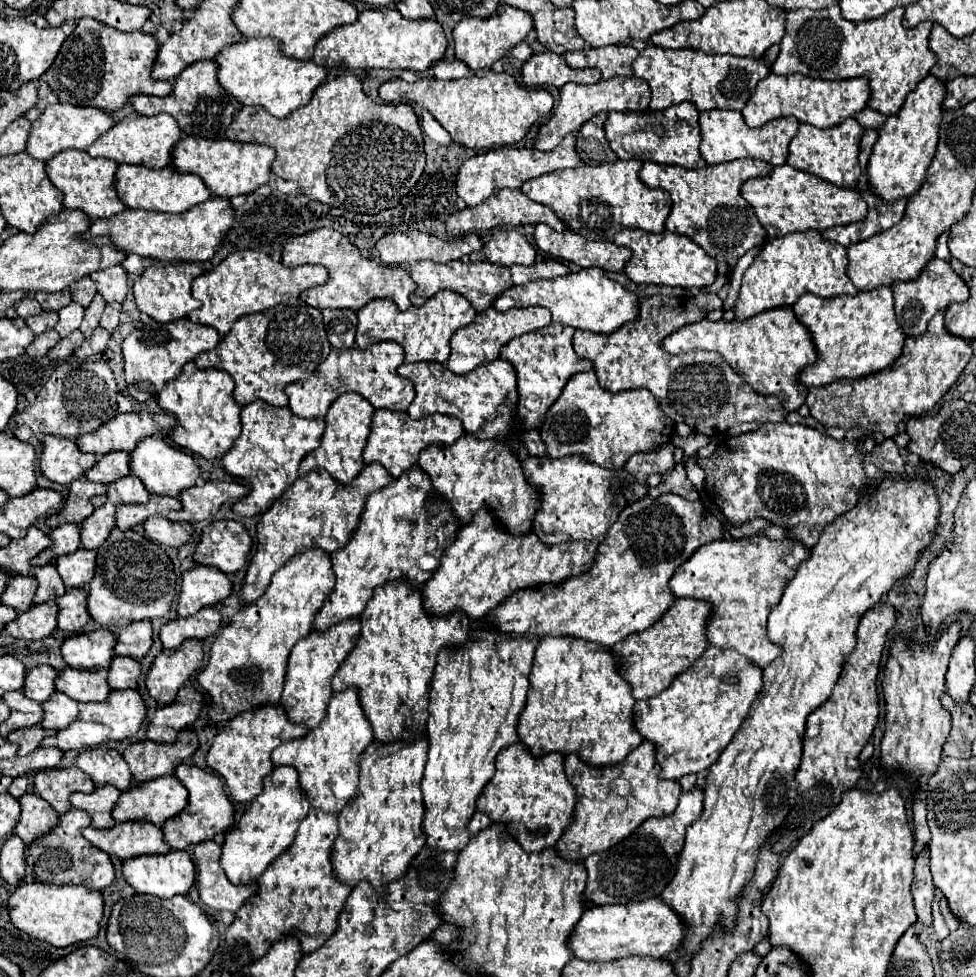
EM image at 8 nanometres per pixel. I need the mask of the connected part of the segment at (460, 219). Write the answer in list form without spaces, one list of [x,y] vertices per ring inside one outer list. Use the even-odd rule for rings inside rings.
[[[499,190],[497,194],[493,194],[491,198],[487,198],[483,204],[479,206],[469,206],[465,210],[459,210],[453,214],[453,220],[447,220],[447,232],[451,236],[465,236],[465,234],[473,234],[473,232],[485,232],[491,228],[503,228],[503,226],[525,226],[525,224],[547,224],[553,230],[561,232],[565,230],[565,224],[561,222],[561,218],[547,206],[531,200],[527,194],[523,194],[521,190]]]

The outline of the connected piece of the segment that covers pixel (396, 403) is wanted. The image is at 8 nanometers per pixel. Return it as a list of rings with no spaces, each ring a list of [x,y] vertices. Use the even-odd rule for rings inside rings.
[[[377,342],[371,348],[331,348],[329,356],[319,364],[315,374],[307,380],[299,380],[287,386],[285,394],[289,398],[289,408],[293,414],[301,418],[323,418],[327,414],[327,408],[331,402],[345,394],[345,392],[357,392],[363,398],[371,402],[373,408],[389,408],[389,410],[401,410],[405,412],[407,406],[415,398],[415,390],[411,380],[401,378],[397,374],[397,368],[403,364],[405,352],[395,342]]]

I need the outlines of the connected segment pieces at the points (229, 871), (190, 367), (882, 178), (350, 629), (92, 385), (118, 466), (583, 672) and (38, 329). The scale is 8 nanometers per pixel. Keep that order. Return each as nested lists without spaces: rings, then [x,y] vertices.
[[[275,766],[269,776],[263,780],[263,792],[247,806],[241,820],[227,832],[221,856],[221,868],[233,884],[251,884],[255,882],[267,866],[283,854],[299,828],[299,822],[307,816],[311,802],[303,790],[299,790],[297,774],[293,766]]]
[[[187,362],[181,374],[167,382],[157,402],[165,412],[177,418],[173,442],[207,460],[221,458],[241,434],[241,406],[233,398],[233,378],[223,370],[199,370],[193,362]]]
[[[935,76],[923,78],[917,88],[907,96],[901,110],[885,120],[885,124],[879,130],[879,138],[873,146],[873,152],[869,156],[867,174],[871,188],[879,198],[891,202],[897,198],[907,198],[919,190],[923,184],[927,166],[935,154],[937,148],[937,130],[941,122],[941,102],[947,94],[947,88],[941,80]]]
[[[347,618],[345,622],[333,624],[327,630],[311,630],[291,650],[287,678],[285,678],[285,690],[281,694],[281,704],[285,706],[291,722],[303,722],[309,728],[315,728],[325,718],[325,710],[327,710],[327,704],[333,694],[331,678],[333,678],[335,670],[339,668],[339,664],[347,658],[349,650],[359,640],[359,634],[361,634],[361,620]]]
[[[69,358],[61,362],[59,368],[51,374],[47,384],[37,394],[35,402],[29,404],[21,414],[15,416],[15,422],[27,424],[35,436],[61,436],[67,440],[77,440],[83,434],[95,432],[101,424],[115,418],[117,412],[117,382],[115,374],[105,360],[97,358]]]
[[[111,452],[111,454],[105,454],[101,456],[101,460],[91,468],[87,470],[87,480],[91,482],[103,482],[103,484],[111,484],[119,478],[125,478],[131,474],[131,468],[129,468],[129,454],[127,452]]]
[[[545,636],[535,650],[533,670],[529,674],[527,704],[519,716],[517,732],[521,742],[535,756],[543,756],[547,752],[575,752],[593,766],[617,764],[643,742],[643,736],[635,732],[633,708],[635,698],[631,694],[631,684],[621,678],[619,660],[615,658],[611,648],[603,648],[597,642],[583,642],[581,638]]]
[[[43,312],[43,314],[39,314],[39,316],[27,318],[25,322],[27,322],[27,326],[29,326],[35,334],[41,334],[41,332],[45,332],[45,330],[49,330],[49,328],[55,326],[55,322],[57,322],[57,312]]]

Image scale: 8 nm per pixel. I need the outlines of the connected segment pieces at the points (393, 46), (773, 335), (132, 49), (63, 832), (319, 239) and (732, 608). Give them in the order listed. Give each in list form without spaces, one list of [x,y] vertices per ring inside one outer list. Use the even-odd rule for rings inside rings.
[[[395,8],[363,10],[357,22],[339,26],[335,32],[321,38],[315,46],[313,62],[327,68],[389,68],[425,72],[445,54],[447,38],[441,24],[433,18],[407,20]]]
[[[773,308],[765,310],[747,320],[701,320],[683,330],[669,334],[663,340],[663,348],[669,354],[685,354],[691,350],[711,350],[725,358],[725,362],[759,394],[775,396],[787,412],[797,410],[807,396],[807,388],[799,382],[803,366],[815,362],[815,344],[805,326],[795,318],[793,308]]]
[[[81,18],[75,32],[61,46],[53,66],[43,74],[45,82],[53,88],[61,102],[75,106],[95,106],[105,112],[115,112],[135,94],[169,96],[171,82],[151,78],[151,70],[159,52],[153,34],[145,32],[119,32],[111,26],[99,24],[93,18]]]
[[[73,808],[59,818],[59,826],[47,838],[41,838],[41,842],[35,842],[35,846],[27,848],[27,864],[31,866],[37,880],[57,886],[83,884],[93,890],[105,890],[107,886],[111,886],[111,882],[115,880],[115,868],[111,858],[103,850],[91,846],[81,834],[81,830],[89,824],[91,816],[83,810]]]
[[[317,228],[307,232],[305,236],[293,236],[283,248],[281,262],[285,266],[299,264],[323,264],[329,270],[329,282],[321,288],[311,288],[311,292],[303,292],[301,300],[315,308],[349,308],[359,310],[373,298],[391,298],[401,310],[411,308],[411,292],[415,290],[415,282],[401,266],[381,266],[369,258],[363,258],[359,248],[349,242],[347,236],[331,230]]]
[[[748,536],[737,540],[717,540],[701,546],[691,558],[679,566],[671,578],[671,590],[677,598],[699,598],[713,604],[707,638],[711,646],[735,648],[739,654],[765,668],[783,648],[767,636],[767,616],[779,604],[787,582],[795,576],[795,568],[811,556],[811,550],[796,539],[771,540],[767,536]]]

